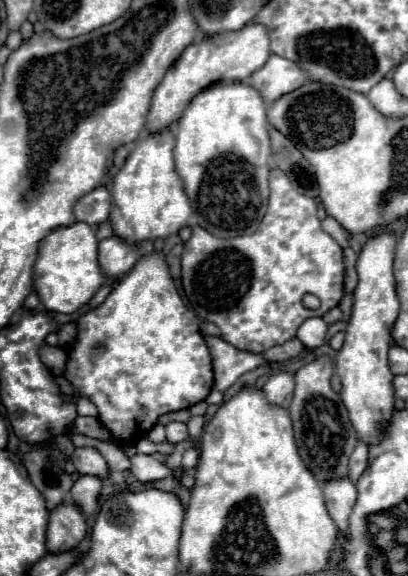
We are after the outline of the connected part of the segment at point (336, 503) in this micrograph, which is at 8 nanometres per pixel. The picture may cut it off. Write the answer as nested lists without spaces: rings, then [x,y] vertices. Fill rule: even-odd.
[[[340,477],[340,479],[330,479],[324,483],[324,499],[330,517],[338,525],[342,533],[348,529],[348,515],[350,509],[354,507],[356,501],[356,485],[350,481],[350,477]]]

